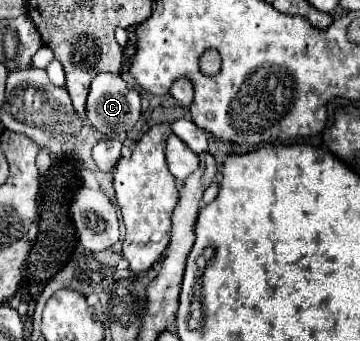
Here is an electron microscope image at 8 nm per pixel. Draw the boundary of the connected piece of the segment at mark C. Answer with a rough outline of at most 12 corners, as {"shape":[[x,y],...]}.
{"shape":[[119,74],[95,76],[87,118],[103,134],[125,134],[141,96]]}

